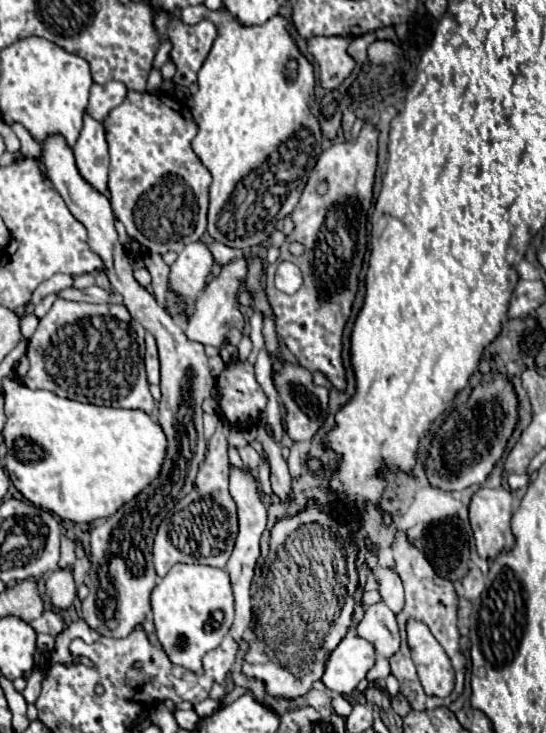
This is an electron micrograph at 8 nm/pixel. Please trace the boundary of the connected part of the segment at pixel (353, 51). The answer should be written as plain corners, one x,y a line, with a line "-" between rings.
368,33
368,35
364,35
364,37
360,37
360,39
354,39
354,41
350,43
348,55
356,61
356,65
358,65
358,63
362,65
362,63
366,61
366,49
368,49
368,45
370,45
372,41
376,41
376,33

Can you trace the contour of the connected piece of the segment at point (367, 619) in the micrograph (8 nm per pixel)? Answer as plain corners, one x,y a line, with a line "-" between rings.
382,601
364,611
364,617
356,625
356,633
370,641
380,657
392,657
400,647
396,617

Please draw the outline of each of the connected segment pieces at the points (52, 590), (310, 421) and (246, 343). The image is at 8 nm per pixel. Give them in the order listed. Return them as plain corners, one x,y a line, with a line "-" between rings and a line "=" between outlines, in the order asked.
58,569
48,577
44,597
52,601
56,609
68,609
72,605
74,595
76,595
76,583
72,569
=
284,363
284,371
280,371
280,375
276,375
274,379
276,383
280,383
278,395
280,395
282,405
286,407
286,419
284,419
286,433
294,441
312,441
328,417
328,389
314,387
312,373
292,363
=
243,335
240,341
236,343
236,348
238,352
238,360
246,361
253,348
250,337

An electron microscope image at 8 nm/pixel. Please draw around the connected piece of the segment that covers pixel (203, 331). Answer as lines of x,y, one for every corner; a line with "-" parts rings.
236,259
236,263
228,263
228,267
220,269
220,275
214,277
206,289
198,295
198,301
194,305
194,311
188,317
188,325
186,325
186,337
190,341
198,341
203,345
211,345
221,349
224,343
224,335
228,329
236,327
238,331
244,331
244,317
238,309
238,299
236,299
236,291
240,287
240,279
246,275
246,263
244,259

